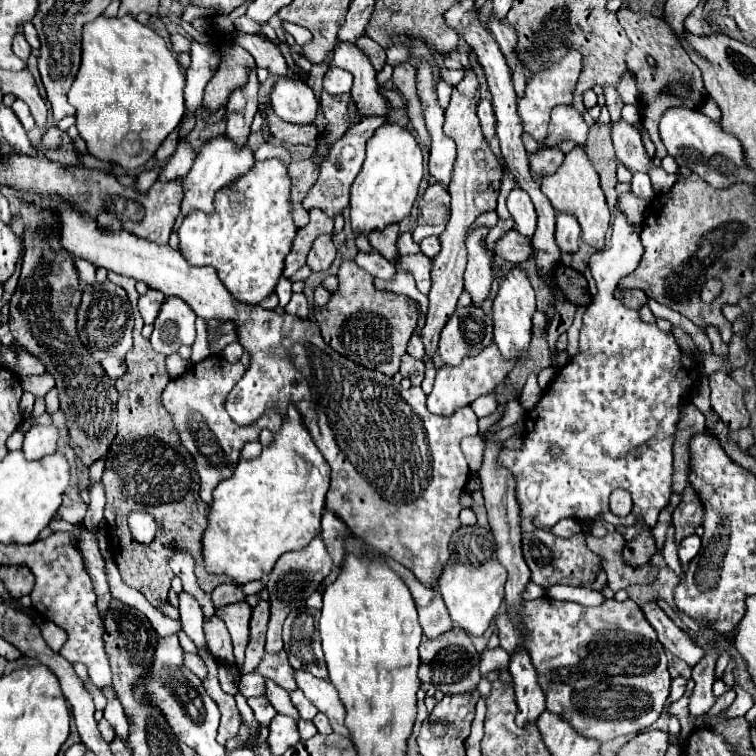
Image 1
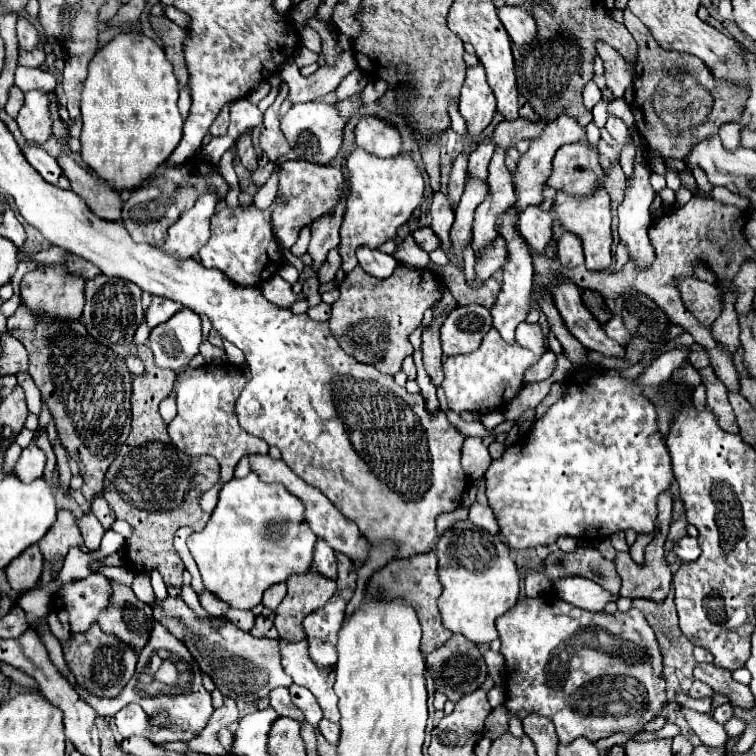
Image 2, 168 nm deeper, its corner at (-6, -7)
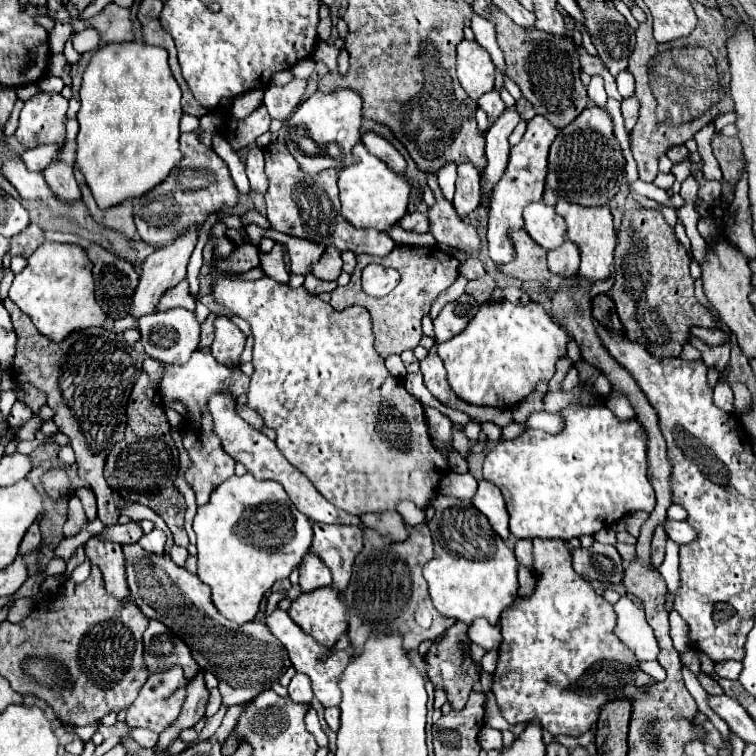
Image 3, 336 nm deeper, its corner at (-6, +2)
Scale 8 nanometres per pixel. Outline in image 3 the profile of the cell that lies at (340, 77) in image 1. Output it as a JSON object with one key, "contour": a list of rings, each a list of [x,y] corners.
{"contour":[[[294,77],[288,85],[278,87],[278,85],[270,85],[264,89],[264,107],[268,109],[272,119],[278,121],[286,121],[288,115],[296,109],[296,105],[300,103],[302,95],[306,89],[306,81]]]}

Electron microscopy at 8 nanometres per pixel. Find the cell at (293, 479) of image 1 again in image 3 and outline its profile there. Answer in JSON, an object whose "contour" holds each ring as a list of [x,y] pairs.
{"contour":[[[246,473],[244,477],[234,475],[232,479],[224,481],[212,491],[210,501],[198,507],[198,513],[194,517],[194,531],[198,537],[196,575],[210,587],[212,603],[216,605],[216,609],[236,623],[246,623],[256,617],[264,593],[276,581],[288,577],[292,569],[300,565],[302,557],[308,553],[308,547],[312,543],[310,519],[296,511],[296,507],[292,507],[284,487],[280,487],[280,483],[276,481],[258,481],[250,473]]]}

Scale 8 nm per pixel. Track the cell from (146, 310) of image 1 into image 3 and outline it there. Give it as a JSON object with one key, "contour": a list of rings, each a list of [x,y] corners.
{"contour":[[[180,281],[172,291],[168,291],[160,303],[158,303],[158,309],[160,311],[166,311],[166,309],[174,309],[174,307],[184,307],[184,309],[190,309],[194,311],[196,309],[196,299],[192,297],[190,293],[190,285],[188,281]]]}

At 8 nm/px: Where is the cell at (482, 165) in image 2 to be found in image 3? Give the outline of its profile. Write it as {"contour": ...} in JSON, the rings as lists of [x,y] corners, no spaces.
{"contour":[[[472,165],[458,167],[458,181],[456,181],[456,195],[452,201],[456,213],[466,217],[480,205],[480,173]]]}

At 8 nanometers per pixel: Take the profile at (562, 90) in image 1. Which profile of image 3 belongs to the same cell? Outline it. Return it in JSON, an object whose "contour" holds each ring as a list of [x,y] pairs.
{"contour":[[[494,89],[492,93],[486,93],[486,95],[482,95],[482,97],[478,99],[478,107],[488,113],[489,123],[492,126],[496,119],[498,119],[498,115],[504,111],[506,105],[504,105],[504,101],[500,99],[500,93]]]}

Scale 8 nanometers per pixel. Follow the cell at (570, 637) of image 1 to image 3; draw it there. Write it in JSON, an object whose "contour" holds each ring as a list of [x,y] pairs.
{"contour":[[[532,539],[532,553],[534,553],[534,573],[536,573],[536,589],[530,597],[518,597],[514,601],[512,607],[504,609],[502,615],[500,615],[500,629],[502,629],[502,645],[498,647],[498,663],[496,663],[496,669],[492,673],[492,693],[496,695],[496,703],[500,707],[500,713],[502,717],[510,723],[510,725],[516,725],[516,723],[526,723],[528,719],[540,719],[542,723],[542,729],[550,731],[552,735],[572,735],[572,737],[578,737],[590,729],[596,727],[596,719],[598,719],[598,713],[600,713],[600,707],[612,699],[618,699],[618,697],[628,697],[628,699],[636,699],[638,693],[644,693],[646,691],[646,685],[654,683],[654,679],[650,675],[646,675],[644,671],[638,669],[638,661],[636,657],[632,657],[632,651],[626,651],[624,643],[620,643],[620,639],[616,639],[614,635],[614,623],[616,623],[616,613],[612,609],[610,603],[606,603],[600,595],[594,593],[592,585],[582,579],[574,569],[572,569],[572,555],[570,555],[570,547],[566,541],[562,539]]]}

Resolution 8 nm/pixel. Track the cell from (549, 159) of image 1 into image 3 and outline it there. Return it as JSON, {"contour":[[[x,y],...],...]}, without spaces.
{"contour":[[[586,107],[570,125],[566,125],[548,155],[548,187],[562,199],[582,207],[602,207],[620,191],[624,181],[624,155],[614,135],[612,117],[604,107]]]}

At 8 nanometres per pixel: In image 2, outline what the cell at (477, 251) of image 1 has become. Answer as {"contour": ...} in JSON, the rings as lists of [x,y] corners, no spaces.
{"contour":[[[496,148],[492,156],[492,164],[488,168],[488,184],[492,192],[488,194],[488,200],[476,208],[474,216],[474,240],[472,240],[472,250],[474,256],[480,258],[484,250],[496,240],[498,236],[498,218],[508,212],[516,204],[514,196],[514,184],[512,184],[512,174],[506,166],[506,154]]]}

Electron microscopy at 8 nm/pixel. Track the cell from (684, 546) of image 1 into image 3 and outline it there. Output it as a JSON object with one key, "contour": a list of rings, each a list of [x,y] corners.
{"contour":[[[668,519],[666,523],[664,523],[664,529],[666,529],[666,535],[672,539],[672,541],[676,541],[678,545],[684,545],[684,543],[690,543],[692,539],[694,539],[694,531],[692,531],[692,527],[688,527],[688,523],[686,521],[672,521],[672,519]]]}

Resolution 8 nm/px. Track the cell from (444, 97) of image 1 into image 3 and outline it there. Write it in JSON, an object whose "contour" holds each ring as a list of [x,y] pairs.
{"contour":[[[446,165],[440,173],[438,173],[438,183],[442,187],[442,195],[452,201],[454,191],[456,191],[456,165]]]}

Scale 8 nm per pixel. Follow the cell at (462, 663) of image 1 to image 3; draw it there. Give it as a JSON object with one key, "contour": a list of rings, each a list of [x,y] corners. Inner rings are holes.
{"contour":[[[454,623],[442,637],[438,637],[426,655],[426,675],[434,683],[436,689],[442,689],[448,695],[448,703],[452,709],[462,709],[468,701],[472,685],[480,679],[480,669],[474,665],[472,657],[468,655],[468,625]],[[456,661],[456,663],[454,663]]]}

